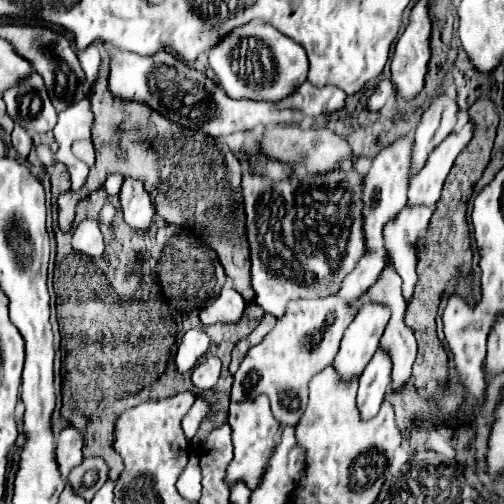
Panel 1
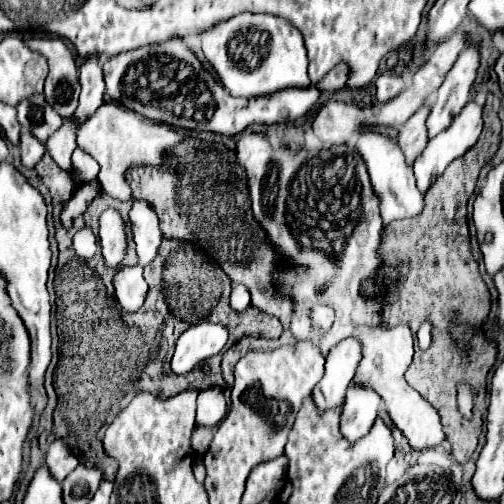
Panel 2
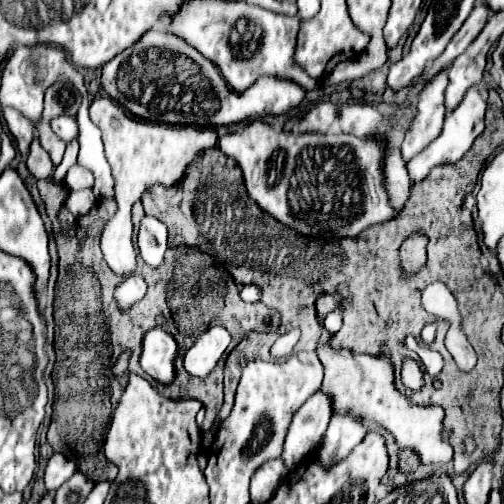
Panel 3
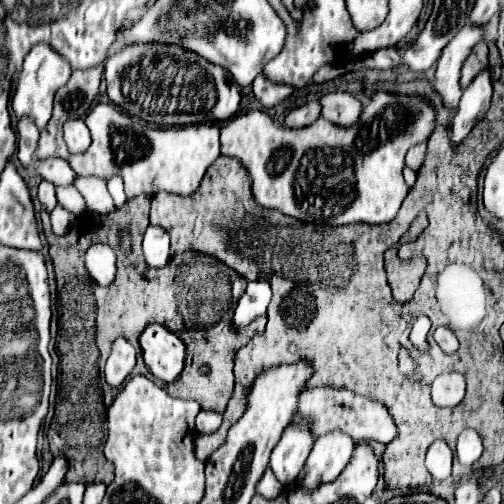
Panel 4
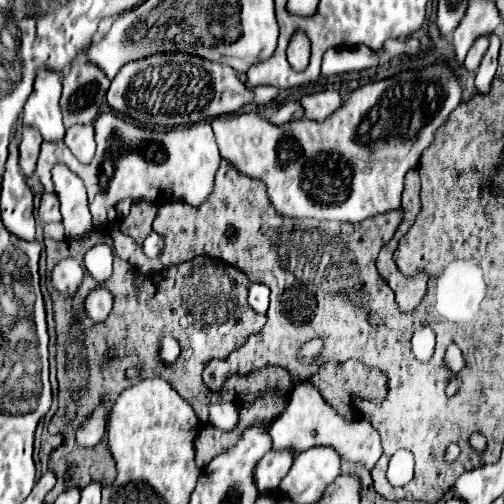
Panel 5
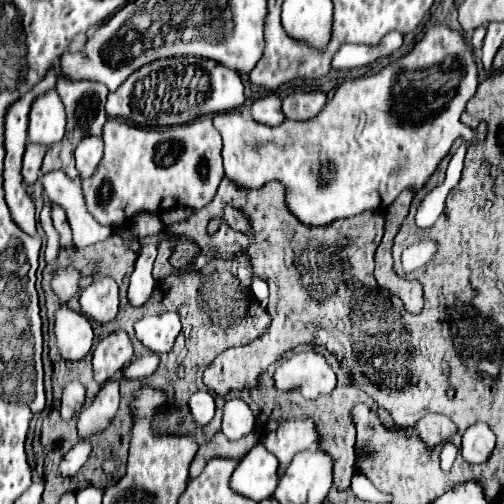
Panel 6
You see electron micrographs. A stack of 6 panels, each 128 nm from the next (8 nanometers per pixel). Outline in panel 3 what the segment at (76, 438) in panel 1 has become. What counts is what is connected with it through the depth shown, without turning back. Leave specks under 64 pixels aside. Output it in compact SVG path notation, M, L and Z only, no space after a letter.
M52 454L44 472L46 488L50 492L56 492L74 472L76 472L76 462L70 462L64 454Z

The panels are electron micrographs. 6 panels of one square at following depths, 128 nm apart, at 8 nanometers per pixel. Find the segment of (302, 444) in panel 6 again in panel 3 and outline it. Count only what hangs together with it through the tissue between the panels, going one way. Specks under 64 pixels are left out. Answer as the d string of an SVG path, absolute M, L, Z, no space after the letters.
M324 330L318 346L318 358L324 364L324 382L320 386L322 392L332 396L334 414L354 414L362 424L378 424L388 430L400 448L414 450L424 464L446 464L453 460L453 448L442 442L442 416L444 410L440 406L422 408L410 404L410 400L396 392L392 382L392 362L386 356L368 356L368 354L352 354L346 350L332 350L328 344L330 332Z

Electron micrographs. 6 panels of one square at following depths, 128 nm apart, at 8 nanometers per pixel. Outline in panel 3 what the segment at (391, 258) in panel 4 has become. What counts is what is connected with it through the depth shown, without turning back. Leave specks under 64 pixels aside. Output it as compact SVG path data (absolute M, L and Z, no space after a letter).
M416 232L408 240L402 242L402 246L398 250L400 252L402 276L416 274L418 270L424 268L424 264L426 264L426 244L428 244L428 236L424 236L422 232Z

